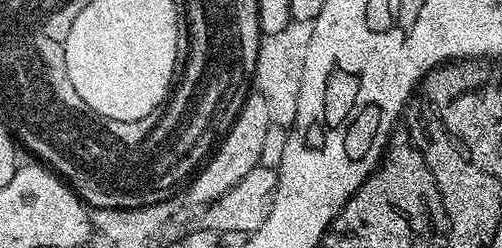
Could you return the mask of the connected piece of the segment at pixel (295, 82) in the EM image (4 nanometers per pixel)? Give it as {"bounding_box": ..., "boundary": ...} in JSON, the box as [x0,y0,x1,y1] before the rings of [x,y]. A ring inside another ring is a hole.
{"bounding_box":[252,21,312,128],"boundary":[[[290,21],[288,27],[279,34],[263,34],[259,53],[252,63],[254,91],[267,101],[271,122],[281,128],[292,127],[295,111],[298,110],[298,92],[301,89],[303,61],[307,56],[308,43],[311,42],[312,21]]]}

